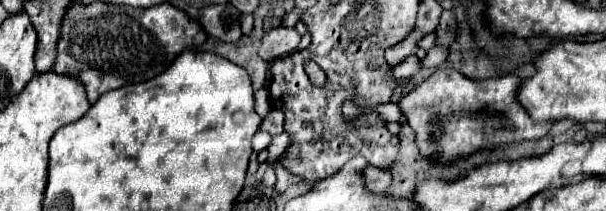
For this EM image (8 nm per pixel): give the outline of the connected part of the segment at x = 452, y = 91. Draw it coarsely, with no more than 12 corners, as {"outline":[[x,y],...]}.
{"outline":[[437,69],[399,99],[447,163],[547,135],[515,75]]}

